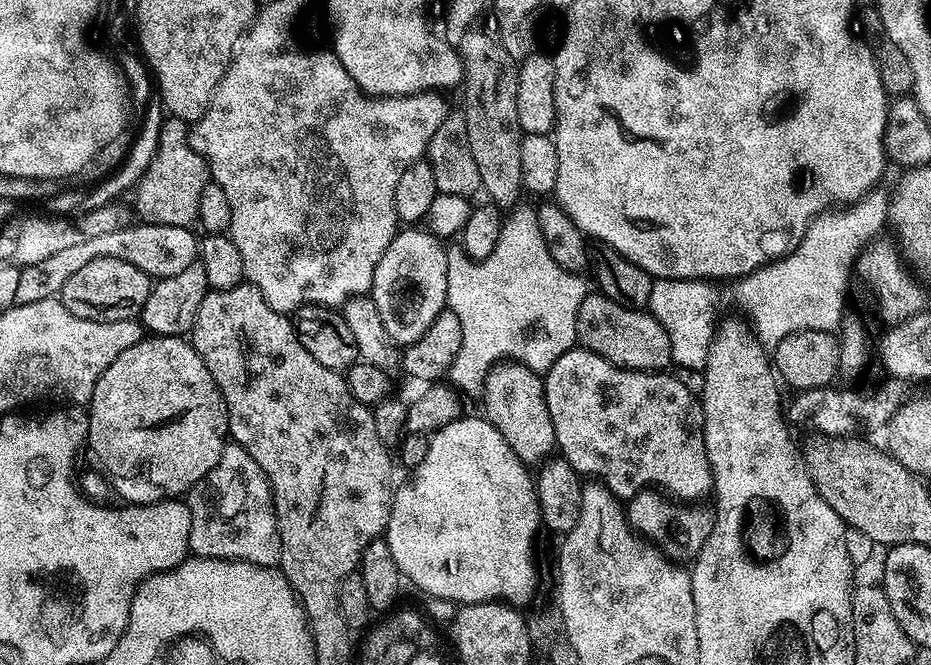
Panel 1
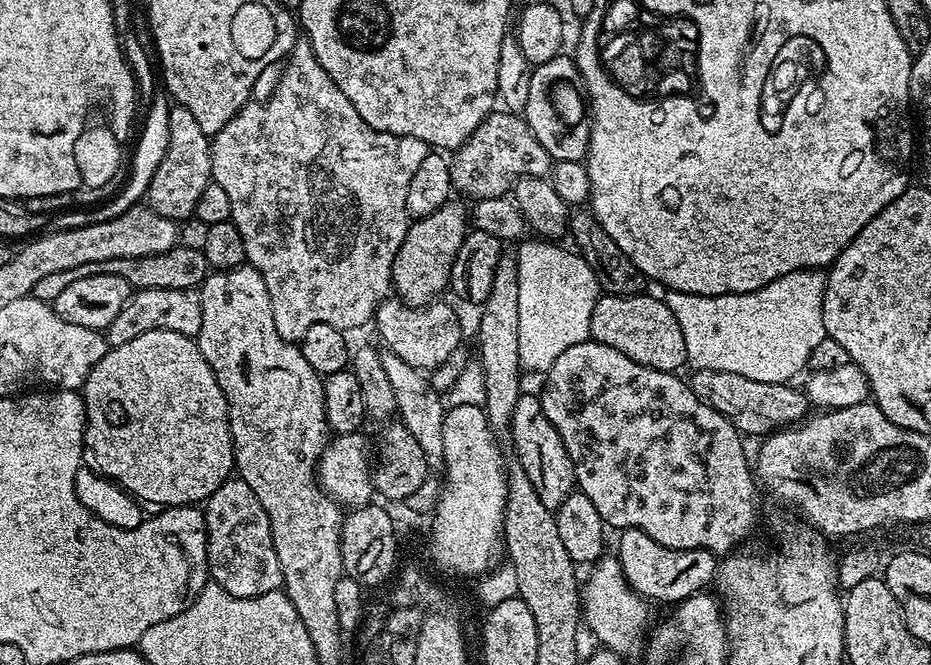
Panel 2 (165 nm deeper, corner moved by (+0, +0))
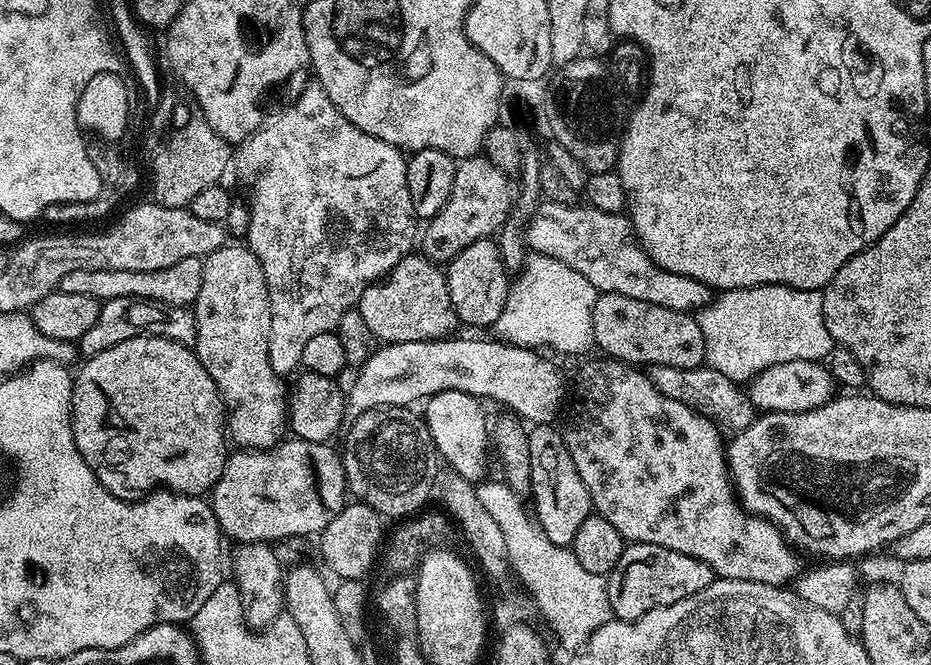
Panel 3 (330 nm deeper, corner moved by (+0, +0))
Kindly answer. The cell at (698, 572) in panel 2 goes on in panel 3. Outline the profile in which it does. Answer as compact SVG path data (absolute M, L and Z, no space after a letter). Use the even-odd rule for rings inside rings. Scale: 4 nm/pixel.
M629 543L618 566L607 575L610 606L618 620L637 620L655 608L670 606L690 594L698 594L707 584L712 583L714 573L706 562L690 558L690 554L678 554L678 550L666 550L666 546Z

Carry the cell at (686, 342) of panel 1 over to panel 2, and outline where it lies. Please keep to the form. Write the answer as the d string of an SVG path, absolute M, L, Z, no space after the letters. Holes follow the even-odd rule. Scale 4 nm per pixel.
M820 270L791 272L756 292L726 294L725 296L699 296L689 292L669 291L666 302L682 326L682 338L686 341L687 363L693 369L722 370L730 374L742 374L742 378L754 378L754 382L787 384L795 381L800 371L808 368L808 358L814 346L826 339L822 322L822 302L826 276Z

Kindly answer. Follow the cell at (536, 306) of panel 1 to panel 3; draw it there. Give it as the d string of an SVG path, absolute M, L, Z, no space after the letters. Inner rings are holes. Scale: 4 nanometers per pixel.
M532 252L525 259L516 279L509 287L508 304L503 314L505 321L517 320L524 324L524 328L520 324L513 326L513 341L535 350L553 348L568 356L593 351L596 342L594 302L598 293L590 282L586 282L586 278L582 278L582 274L578 274L578 270L570 270L570 266L566 266L566 262L558 262L558 258Z

